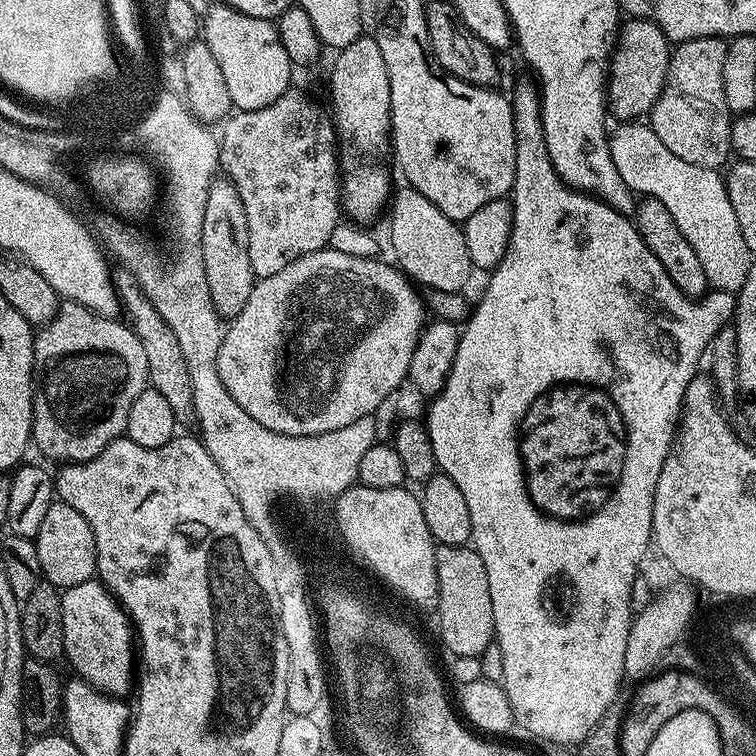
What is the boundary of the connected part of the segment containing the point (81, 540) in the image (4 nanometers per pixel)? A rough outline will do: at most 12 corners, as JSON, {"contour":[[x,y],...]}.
{"contour":[[59,499],[35,541],[56,589],[97,575],[94,530]]}

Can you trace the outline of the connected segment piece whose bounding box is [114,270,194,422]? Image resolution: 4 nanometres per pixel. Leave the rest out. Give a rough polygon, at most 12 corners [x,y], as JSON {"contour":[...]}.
{"contour":[[115,273],[123,315],[146,350],[148,383],[191,421],[190,366],[134,274]]}

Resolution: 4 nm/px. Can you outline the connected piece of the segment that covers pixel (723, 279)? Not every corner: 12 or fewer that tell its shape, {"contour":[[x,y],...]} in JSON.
{"contour":[[651,123],[608,138],[629,193],[662,202],[709,289],[754,262],[725,177],[678,158]]}

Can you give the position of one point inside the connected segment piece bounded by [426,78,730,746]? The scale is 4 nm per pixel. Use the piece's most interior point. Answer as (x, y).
(556, 419)

